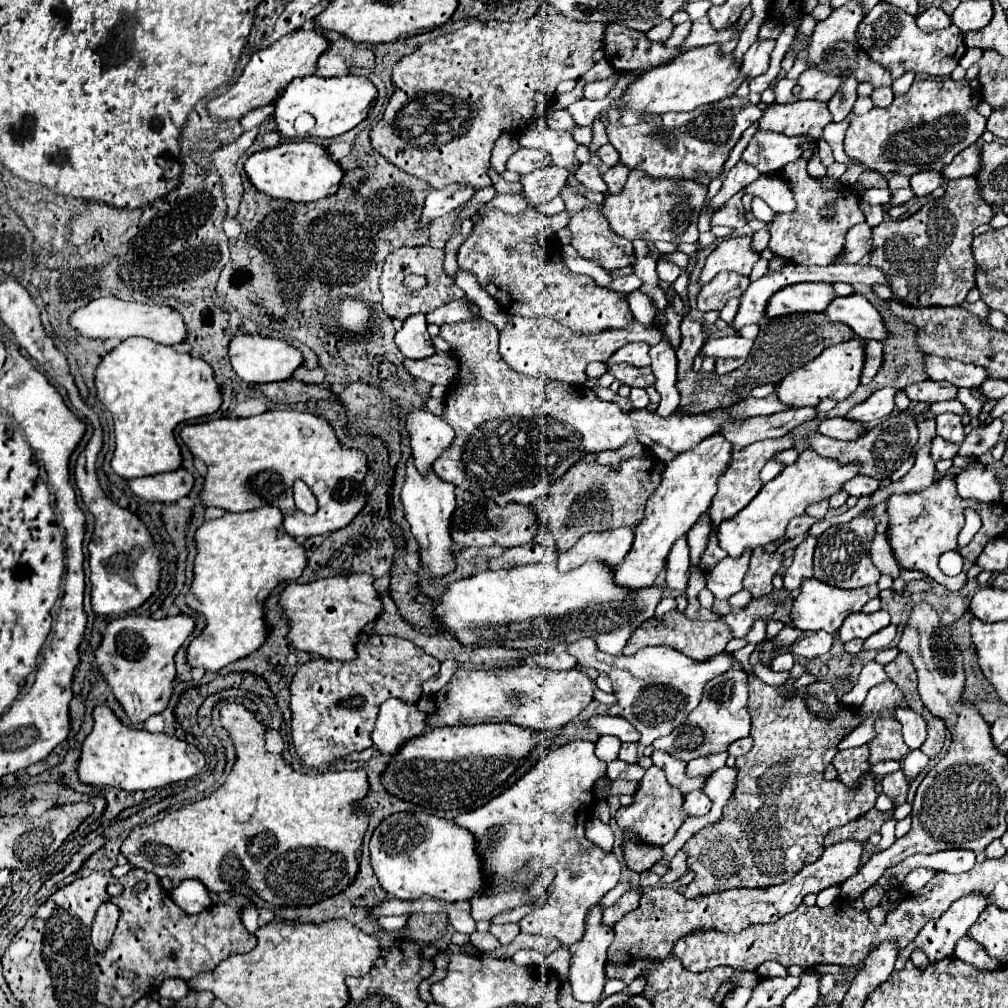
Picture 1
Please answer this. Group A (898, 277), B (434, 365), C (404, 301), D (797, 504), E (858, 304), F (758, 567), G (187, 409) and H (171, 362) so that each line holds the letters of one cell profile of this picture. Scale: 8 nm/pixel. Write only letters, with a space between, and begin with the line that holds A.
A
B
C
D
E
F
G H

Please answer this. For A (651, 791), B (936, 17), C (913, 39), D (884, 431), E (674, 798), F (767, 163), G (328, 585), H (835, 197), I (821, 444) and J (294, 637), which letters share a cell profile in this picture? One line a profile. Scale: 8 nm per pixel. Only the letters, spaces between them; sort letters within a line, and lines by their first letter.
A E
B
C
D I
F
G J
H

